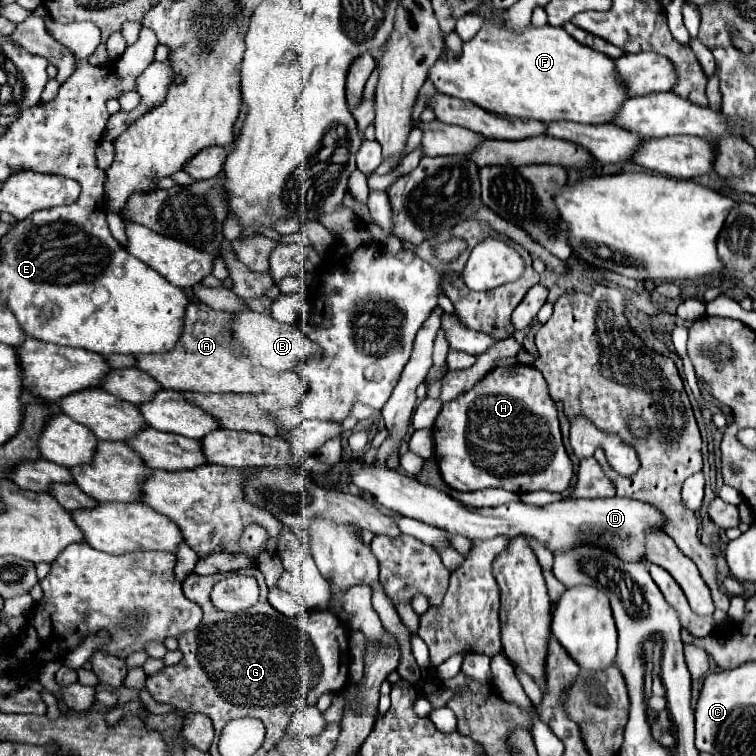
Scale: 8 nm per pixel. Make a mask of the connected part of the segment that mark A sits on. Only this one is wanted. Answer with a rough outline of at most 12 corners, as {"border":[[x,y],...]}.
{"border":[[189,304],[175,348],[137,354],[167,390],[261,392],[229,312]]}

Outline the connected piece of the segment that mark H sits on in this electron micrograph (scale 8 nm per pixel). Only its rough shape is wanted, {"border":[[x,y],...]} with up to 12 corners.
{"border":[[539,370],[487,372],[443,404],[453,490],[563,492],[573,464]]}

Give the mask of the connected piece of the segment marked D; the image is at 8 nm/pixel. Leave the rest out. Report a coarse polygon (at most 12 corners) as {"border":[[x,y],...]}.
{"border":[[353,460],[351,482],[393,512],[469,540],[529,534],[643,560],[657,508],[567,498],[471,508],[399,470]]}

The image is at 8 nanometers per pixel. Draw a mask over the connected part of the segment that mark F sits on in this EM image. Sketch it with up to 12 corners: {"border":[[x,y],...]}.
{"border":[[485,16],[427,78],[487,112],[605,124],[609,56]]}

